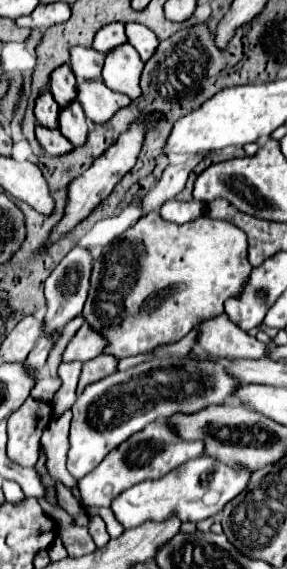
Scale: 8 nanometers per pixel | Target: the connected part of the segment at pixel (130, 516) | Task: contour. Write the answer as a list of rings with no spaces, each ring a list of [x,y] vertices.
[[[202,455],[198,459],[192,459],[176,469],[172,469],[170,473],[166,473],[160,479],[154,479],[154,481],[148,479],[148,481],[142,481],[138,485],[130,487],[128,491],[124,491],[124,495],[118,495],[112,501],[112,511],[126,529],[138,527],[146,521],[166,521],[172,515],[178,515],[178,519],[182,523],[186,523],[186,521],[198,523],[202,519],[208,519],[216,513],[220,513],[228,501],[232,501],[236,495],[240,495],[244,491],[244,487],[248,485],[250,475],[252,473],[246,467],[230,467],[226,463],[216,461],[214,457]]]

